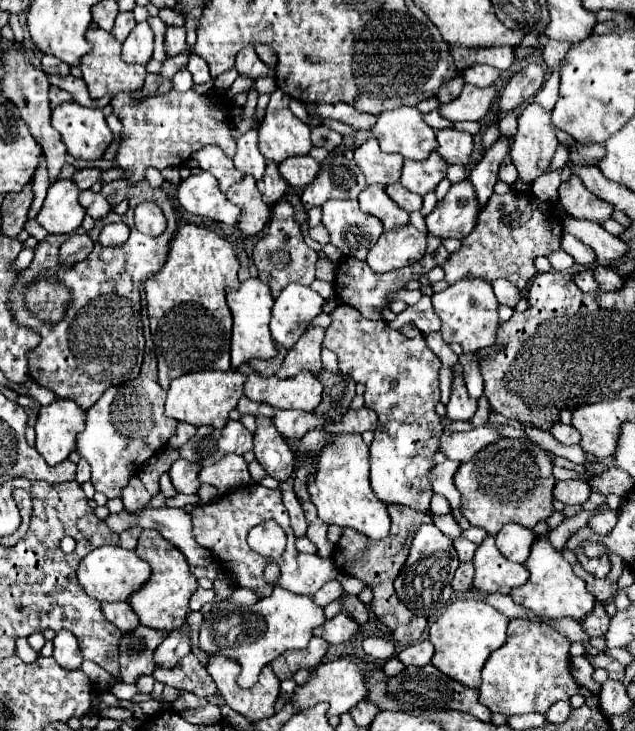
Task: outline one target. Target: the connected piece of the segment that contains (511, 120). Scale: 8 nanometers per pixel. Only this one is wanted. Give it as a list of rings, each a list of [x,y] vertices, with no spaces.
[[[507,113],[499,119],[499,129],[502,136],[509,139],[517,133],[517,116],[514,113]]]

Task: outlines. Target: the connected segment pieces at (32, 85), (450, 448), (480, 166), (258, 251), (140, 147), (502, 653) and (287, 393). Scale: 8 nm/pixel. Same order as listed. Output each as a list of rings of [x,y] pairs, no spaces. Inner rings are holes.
[[[10,43],[8,47],[4,47],[4,77],[2,77],[2,95],[6,99],[10,99],[12,103],[16,103],[16,107],[22,113],[22,119],[26,121],[26,125],[30,127],[30,133],[34,135],[34,139],[40,143],[40,147],[46,153],[48,159],[48,179],[50,183],[54,183],[60,175],[60,169],[66,165],[66,145],[60,141],[60,133],[56,133],[56,129],[50,123],[50,101],[48,101],[48,79],[40,69],[34,69],[18,51],[18,43]]]
[[[482,425],[460,433],[444,431],[440,437],[440,451],[444,451],[448,459],[466,463],[474,457],[474,453],[482,451],[486,445],[498,439],[502,439],[502,433],[496,429],[496,425]]]
[[[498,139],[482,157],[480,163],[476,163],[476,167],[472,167],[470,171],[470,181],[474,185],[474,193],[478,199],[480,209],[486,205],[486,201],[492,197],[494,193],[494,185],[498,181],[498,167],[504,161],[504,157],[508,155],[508,139]]]
[[[282,199],[272,207],[272,219],[270,219],[268,233],[256,243],[252,257],[254,257],[254,265],[258,267],[258,279],[270,287],[274,297],[278,297],[278,293],[288,283],[310,285],[314,281],[318,253],[306,247],[304,237],[300,233],[300,225],[294,219],[294,207],[288,201]]]
[[[188,89],[186,93],[170,91],[134,101],[126,93],[118,93],[110,101],[114,113],[122,123],[122,145],[116,153],[116,167],[124,169],[124,179],[138,183],[144,179],[148,167],[164,169],[168,165],[180,167],[186,159],[204,145],[218,145],[228,157],[236,153],[236,141],[232,137],[232,117],[226,99],[216,99],[210,93],[198,93]]]
[[[512,619],[506,645],[494,651],[482,669],[480,701],[490,711],[502,715],[524,715],[530,711],[546,713],[556,701],[568,701],[580,691],[570,673],[570,641],[542,621]]]
[[[242,365],[248,381],[244,395],[258,403],[268,403],[276,409],[302,409],[312,413],[322,401],[322,383],[310,371],[280,379],[276,375],[262,377],[250,365]]]

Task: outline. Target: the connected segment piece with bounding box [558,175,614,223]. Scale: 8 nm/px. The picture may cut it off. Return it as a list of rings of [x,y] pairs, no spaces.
[[[572,175],[566,183],[562,183],[560,189],[558,189],[558,193],[560,193],[562,207],[572,217],[604,223],[606,219],[610,219],[610,215],[614,211],[614,207],[610,203],[594,197],[594,193],[590,193],[582,185],[582,179],[578,175]]]

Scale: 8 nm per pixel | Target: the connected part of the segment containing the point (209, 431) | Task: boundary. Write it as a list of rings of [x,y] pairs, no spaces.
[[[228,421],[224,429],[214,427],[198,427],[196,435],[182,445],[180,457],[188,459],[190,463],[212,465],[220,461],[228,453],[244,455],[252,449],[252,433],[240,421]]]

